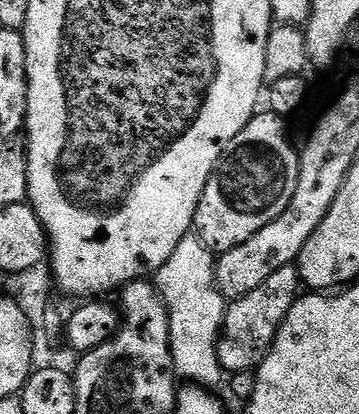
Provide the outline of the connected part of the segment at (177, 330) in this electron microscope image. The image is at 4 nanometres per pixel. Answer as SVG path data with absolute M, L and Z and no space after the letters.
M192 232L173 248L173 256L169 256L153 275L154 285L169 312L175 373L180 379L187 378L183 380L204 388L216 388L225 382L225 371L219 365L219 331L223 328L228 303L215 282L216 261L211 247Z

